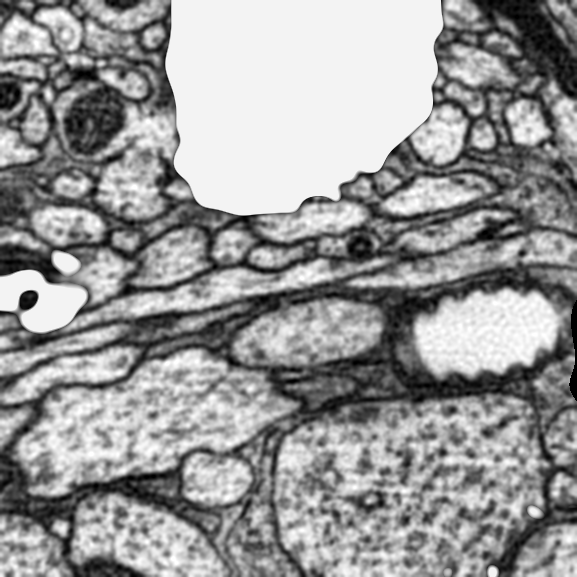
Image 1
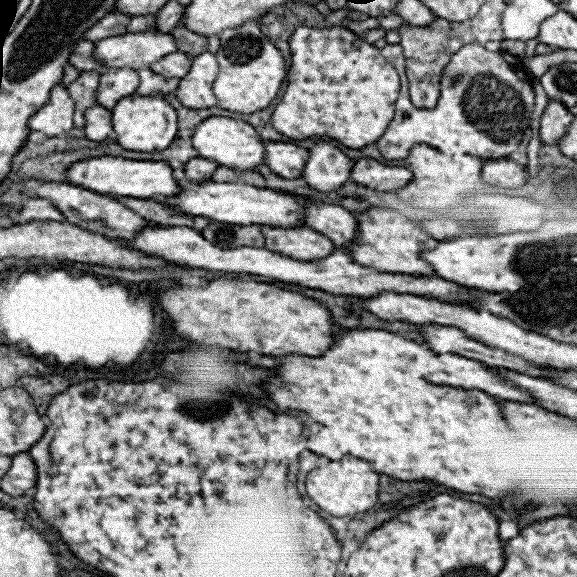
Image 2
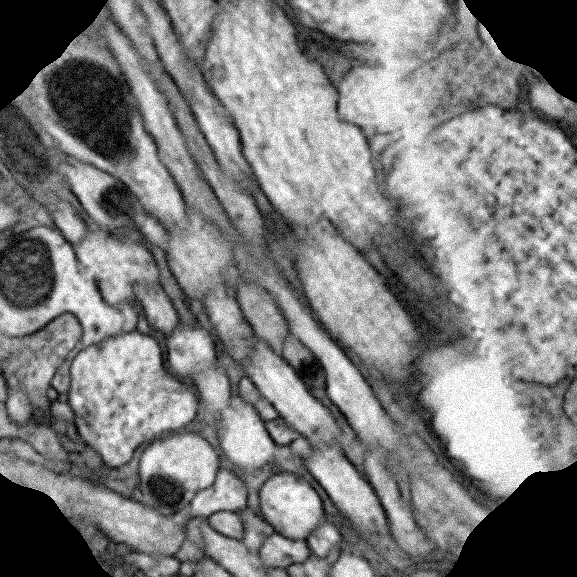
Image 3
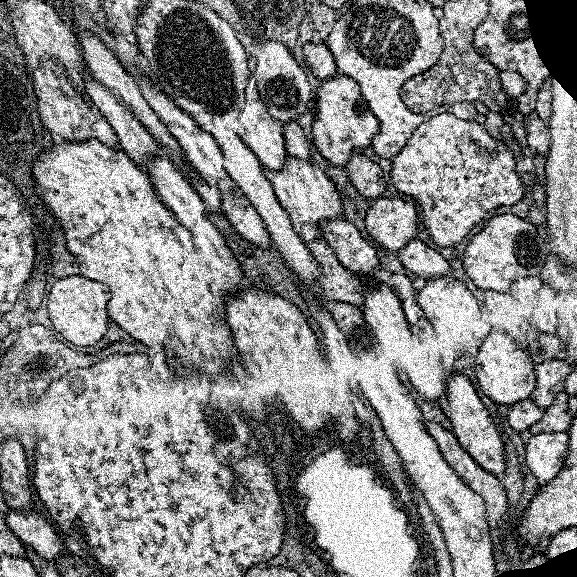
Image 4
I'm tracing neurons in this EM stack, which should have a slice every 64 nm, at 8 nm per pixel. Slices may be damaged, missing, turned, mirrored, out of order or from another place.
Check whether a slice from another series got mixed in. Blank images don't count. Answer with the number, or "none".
none

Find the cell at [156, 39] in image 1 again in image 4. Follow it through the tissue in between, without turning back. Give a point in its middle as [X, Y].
[512, 85]

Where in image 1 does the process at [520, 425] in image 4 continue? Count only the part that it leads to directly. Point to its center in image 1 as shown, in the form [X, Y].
[483, 137]

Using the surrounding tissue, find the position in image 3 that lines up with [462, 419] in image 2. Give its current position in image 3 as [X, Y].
[235, 65]

